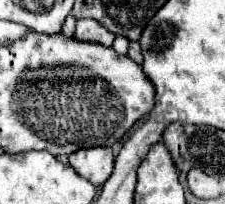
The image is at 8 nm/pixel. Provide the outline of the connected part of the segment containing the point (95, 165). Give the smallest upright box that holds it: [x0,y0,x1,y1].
[69,148,113,186]

